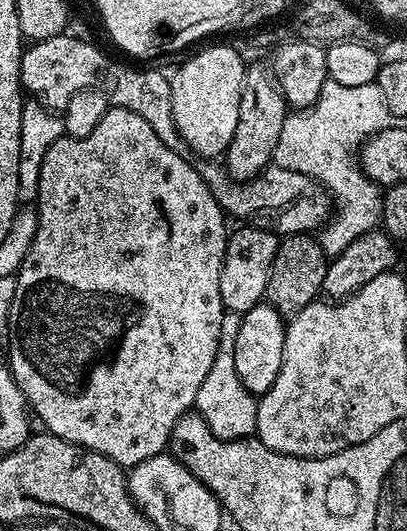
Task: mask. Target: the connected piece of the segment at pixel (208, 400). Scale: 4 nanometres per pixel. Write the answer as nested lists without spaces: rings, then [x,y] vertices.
[[[223,311],[220,322],[220,346],[216,354],[216,362],[212,362],[212,370],[208,370],[208,378],[204,378],[200,390],[194,399],[194,408],[199,416],[208,422],[212,434],[221,440],[235,440],[257,433],[256,414],[258,400],[240,382],[240,374],[236,374],[236,333],[240,330],[241,315],[236,312]]]

